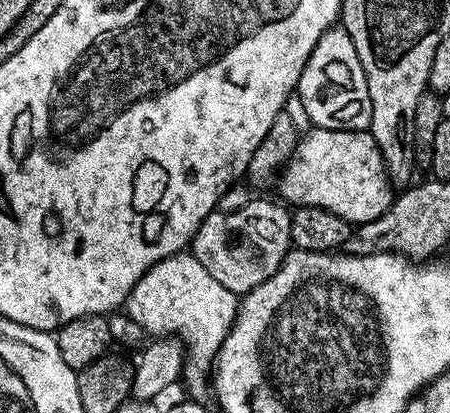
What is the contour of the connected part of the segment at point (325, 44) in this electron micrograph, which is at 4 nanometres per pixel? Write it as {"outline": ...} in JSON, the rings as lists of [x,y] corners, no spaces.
{"outline":[[[334,24],[329,27],[315,44],[307,64],[297,81],[296,94],[303,100],[303,108],[307,108],[310,123],[316,128],[328,130],[368,130],[371,120],[371,100],[367,92],[367,80],[363,72],[363,64],[359,64],[359,52],[355,52],[355,44],[345,27]]]}

